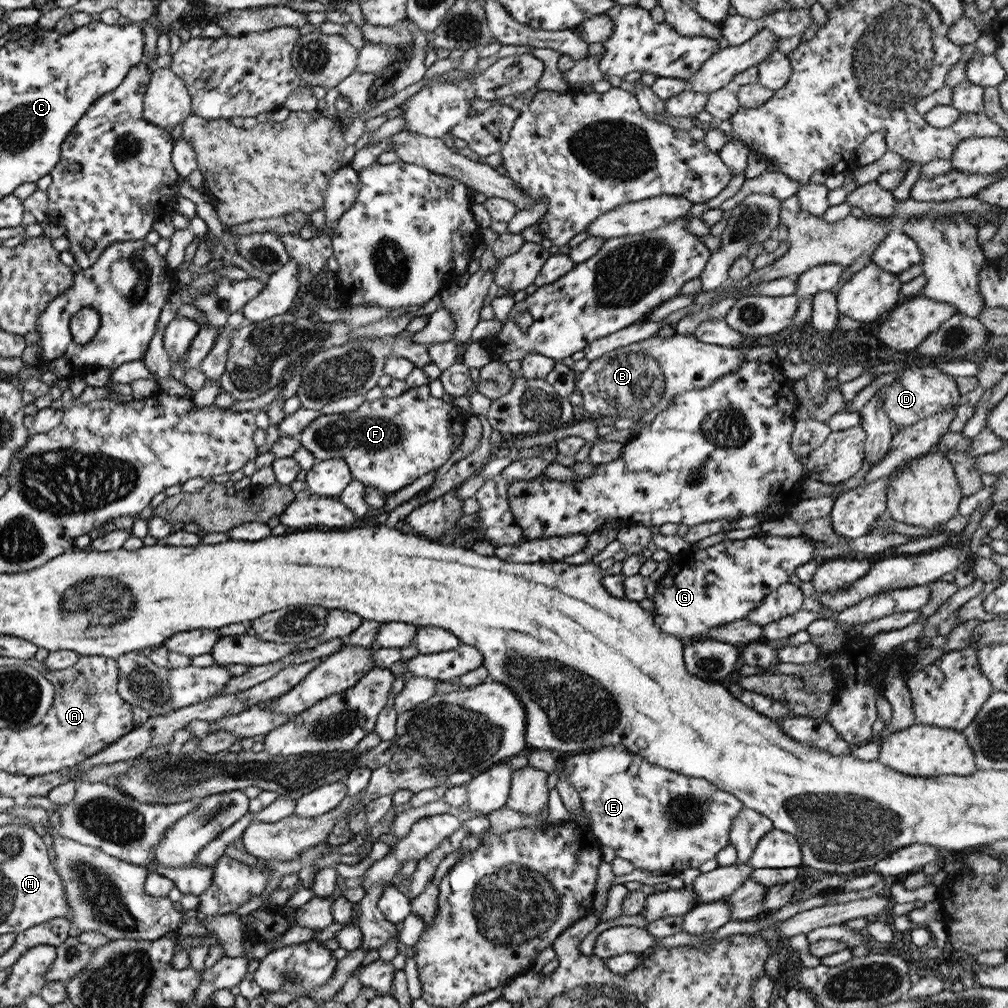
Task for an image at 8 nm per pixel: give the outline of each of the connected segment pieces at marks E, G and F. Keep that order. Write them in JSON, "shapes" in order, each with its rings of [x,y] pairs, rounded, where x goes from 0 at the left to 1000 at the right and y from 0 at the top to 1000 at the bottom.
{"shapes":[[[[616,739],[595,740],[585,746],[555,750],[552,761],[555,772],[564,776],[573,786],[576,801],[586,813],[584,825],[595,839],[604,839],[611,850],[623,853],[634,863],[655,863],[669,869],[680,861],[693,861],[722,838],[724,815],[737,802],[736,796],[697,772],[678,770],[648,760]]],[[[752,531],[735,537],[715,536],[712,540],[697,546],[676,547],[666,556],[657,574],[651,577],[650,588],[646,591],[648,605],[645,606],[649,618],[658,629],[664,629],[678,639],[701,635],[699,629],[702,623],[737,614],[758,591],[781,578],[783,571],[789,568],[792,562],[806,556],[809,542],[805,535],[800,534],[799,531],[783,532],[783,534]]],[[[425,382],[415,383],[414,385],[404,386],[396,393],[385,395],[384,393],[378,392],[372,397],[361,397],[352,407],[348,409],[339,409],[338,411],[315,411],[295,433],[298,442],[306,446],[314,457],[324,456],[326,454],[339,454],[345,462],[348,474],[358,478],[361,482],[373,485],[378,490],[383,492],[390,492],[396,483],[400,484],[404,480],[409,480],[414,474],[418,474],[421,470],[432,467],[437,463],[441,456],[445,456],[445,452],[455,444],[455,440],[462,438],[464,431],[460,428],[460,419],[463,417],[463,413],[460,409],[456,408],[450,401],[441,399],[438,395],[431,395],[426,392]]]]}

